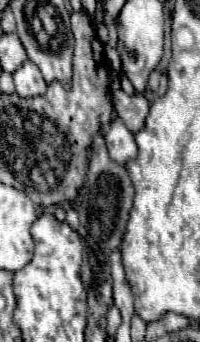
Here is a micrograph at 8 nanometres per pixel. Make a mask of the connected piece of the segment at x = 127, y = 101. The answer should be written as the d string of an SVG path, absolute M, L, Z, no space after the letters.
M118 90L112 94L112 104L114 104L114 110L118 114L118 118L126 124L126 128L130 132L140 132L142 126L144 126L144 120L148 116L148 100L142 96L142 94L134 94L134 96L128 96L126 92Z

